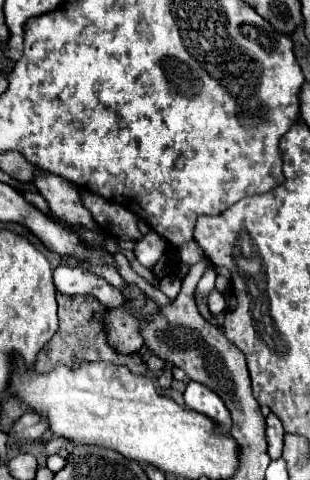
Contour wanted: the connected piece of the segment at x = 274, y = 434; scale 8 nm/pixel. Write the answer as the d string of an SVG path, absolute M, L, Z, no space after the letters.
M270 414L266 418L266 440L268 440L268 454L272 460L278 460L282 456L282 438L284 438L284 428L278 416Z

